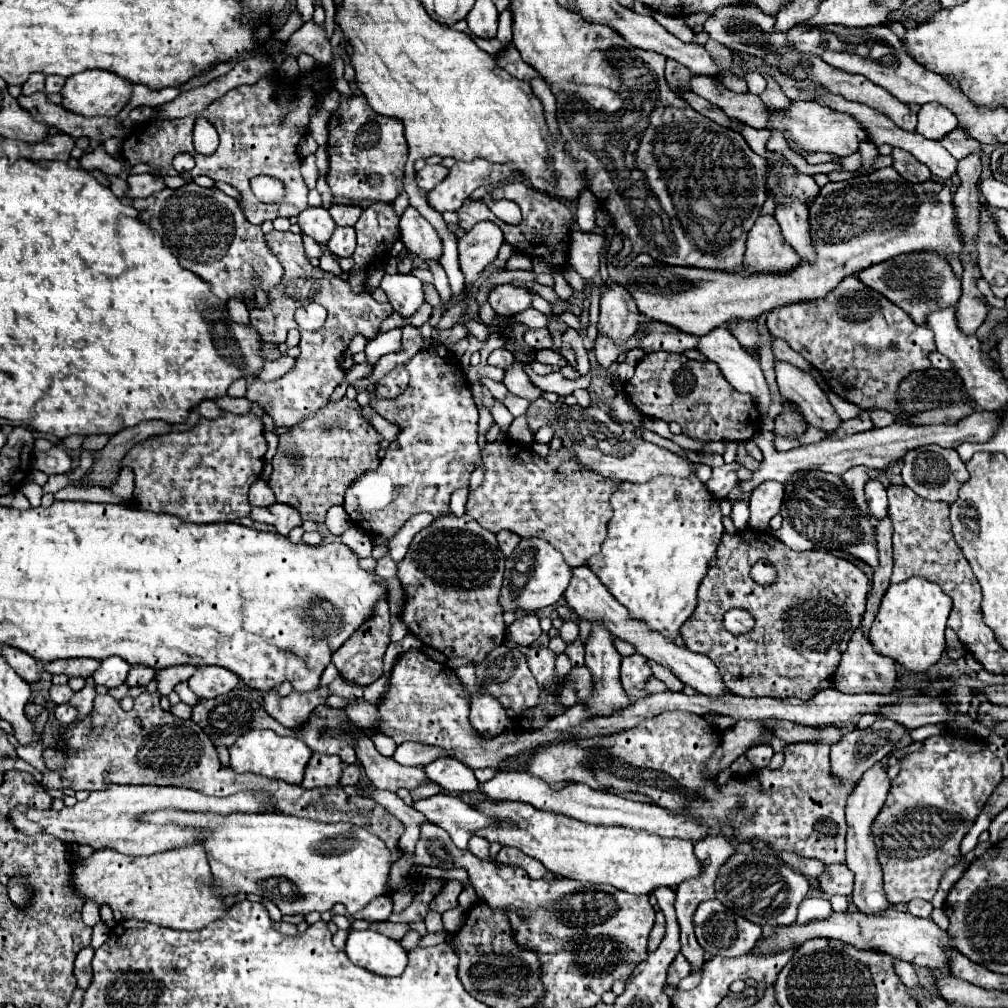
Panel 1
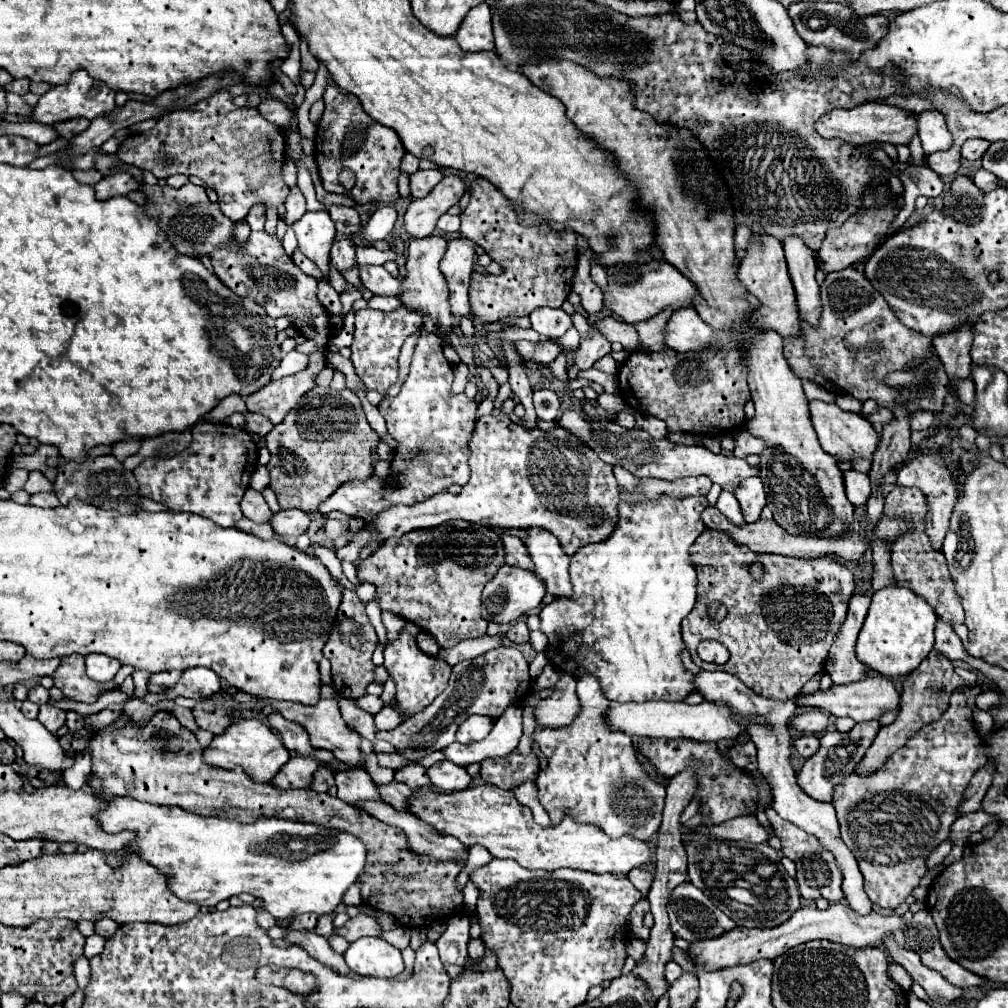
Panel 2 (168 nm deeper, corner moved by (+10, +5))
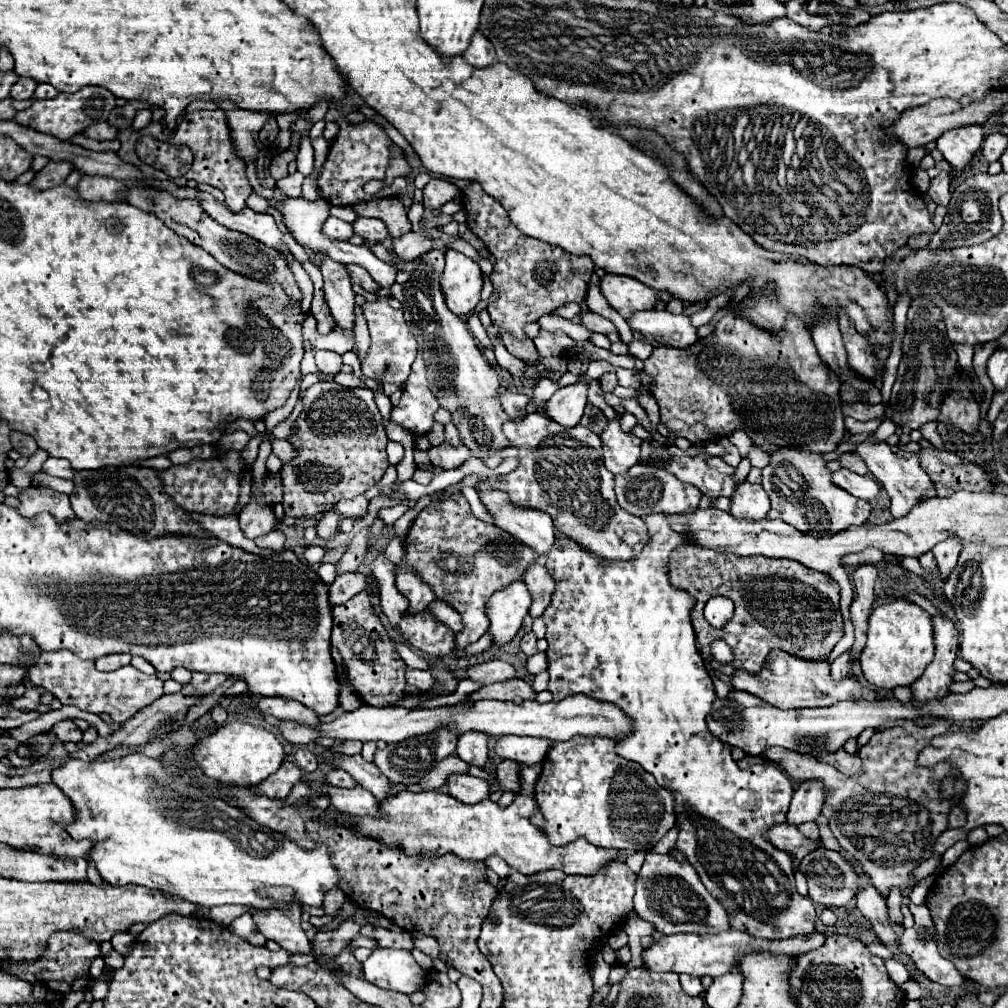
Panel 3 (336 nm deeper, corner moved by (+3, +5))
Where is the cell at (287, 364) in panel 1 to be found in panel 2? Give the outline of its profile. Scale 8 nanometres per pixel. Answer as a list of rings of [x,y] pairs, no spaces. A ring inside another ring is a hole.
[[[290,351],[290,353],[282,359],[280,367],[274,371],[272,379],[282,379],[282,377],[286,377],[286,375],[294,375],[294,373],[298,373],[298,371],[304,371],[306,367],[308,367],[308,355],[298,353],[298,351]]]

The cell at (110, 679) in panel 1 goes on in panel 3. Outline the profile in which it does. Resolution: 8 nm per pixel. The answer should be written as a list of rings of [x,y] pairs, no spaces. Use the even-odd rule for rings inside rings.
[[[113,653],[113,655],[109,655],[109,657],[101,657],[101,659],[97,659],[95,663],[97,663],[97,669],[99,671],[115,671],[115,669],[119,669],[119,667],[123,667],[123,665],[129,665],[129,661],[131,661],[131,655],[127,655],[127,653]]]

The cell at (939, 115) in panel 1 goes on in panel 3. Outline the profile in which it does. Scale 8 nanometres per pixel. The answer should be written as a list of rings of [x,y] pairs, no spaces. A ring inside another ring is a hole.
[[[981,125],[955,127],[945,131],[937,141],[937,149],[943,153],[945,161],[953,167],[953,171],[967,171],[971,167],[973,153],[981,147],[983,129]]]

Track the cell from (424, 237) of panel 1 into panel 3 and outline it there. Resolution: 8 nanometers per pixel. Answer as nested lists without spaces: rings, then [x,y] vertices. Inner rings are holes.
[[[431,249],[429,253],[419,257],[417,269],[411,273],[411,279],[405,285],[391,285],[391,297],[399,299],[405,307],[407,323],[411,325],[411,331],[415,333],[419,345],[427,349],[427,369],[431,377],[431,391],[439,397],[439,403],[443,409],[451,411],[453,423],[459,427],[459,435],[463,439],[463,445],[467,445],[475,457],[489,455],[495,449],[507,447],[507,439],[501,433],[501,423],[507,417],[503,407],[499,405],[497,391],[501,387],[497,371],[487,363],[481,349],[477,347],[473,335],[467,329],[467,323],[459,319],[453,311],[449,311],[445,303],[445,295],[441,291],[441,273],[445,267],[445,249]],[[473,429],[489,431],[493,441],[491,445],[479,445],[473,437]]]

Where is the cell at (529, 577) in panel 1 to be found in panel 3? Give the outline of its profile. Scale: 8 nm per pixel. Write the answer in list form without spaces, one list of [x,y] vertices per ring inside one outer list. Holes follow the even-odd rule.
[[[521,579],[513,581],[509,587],[501,591],[495,591],[487,599],[485,613],[491,621],[489,633],[493,635],[495,643],[509,643],[517,635],[525,615],[529,613],[531,601],[533,597]]]

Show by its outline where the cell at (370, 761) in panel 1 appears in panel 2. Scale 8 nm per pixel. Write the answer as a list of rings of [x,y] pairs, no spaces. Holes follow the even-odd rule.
[[[328,697],[328,699],[320,699],[318,705],[310,707],[310,705],[302,705],[302,703],[288,703],[288,701],[270,701],[272,711],[284,715],[288,721],[296,721],[298,725],[302,725],[310,737],[310,745],[314,749],[326,749],[332,751],[334,757],[342,763],[354,765],[354,767],[362,767],[362,751],[358,747],[360,743],[360,735],[352,729],[348,729],[348,725],[344,723],[340,709],[338,709],[338,699],[336,697]]]

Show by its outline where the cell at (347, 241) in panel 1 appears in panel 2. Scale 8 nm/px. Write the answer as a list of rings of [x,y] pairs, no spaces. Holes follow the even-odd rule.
[[[338,233],[336,241],[334,241],[334,247],[332,247],[332,267],[338,273],[344,273],[344,271],[352,269],[354,265],[358,265],[356,263],[356,249],[346,239],[346,235],[340,235]]]

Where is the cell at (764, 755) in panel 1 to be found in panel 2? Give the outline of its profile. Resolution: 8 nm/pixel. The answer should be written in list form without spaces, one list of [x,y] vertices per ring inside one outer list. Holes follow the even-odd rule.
[[[752,741],[742,743],[742,745],[732,745],[728,749],[728,757],[738,769],[744,769],[744,771],[756,771],[758,769],[758,765],[756,765],[756,745],[752,745]]]

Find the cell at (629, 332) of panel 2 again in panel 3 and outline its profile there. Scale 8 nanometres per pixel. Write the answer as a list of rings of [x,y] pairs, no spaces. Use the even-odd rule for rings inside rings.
[[[587,311],[583,317],[581,317],[581,323],[589,329],[589,331],[597,331],[597,333],[603,333],[609,337],[609,341],[619,341],[619,333],[615,329],[611,329],[611,321],[597,315],[597,313],[591,313]]]

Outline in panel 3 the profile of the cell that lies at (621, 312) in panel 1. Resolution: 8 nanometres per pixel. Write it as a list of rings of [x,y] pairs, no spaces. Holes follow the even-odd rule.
[[[591,361],[587,371],[583,375],[579,375],[577,383],[555,391],[555,395],[545,405],[547,415],[563,427],[573,427],[575,423],[579,423],[579,419],[585,411],[585,405],[587,405],[589,383],[599,379],[603,373],[607,373],[611,369],[613,369],[613,365],[607,361]]]

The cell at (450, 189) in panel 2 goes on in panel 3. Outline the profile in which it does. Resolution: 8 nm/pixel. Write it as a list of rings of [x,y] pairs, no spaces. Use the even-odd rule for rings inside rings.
[[[411,231],[399,239],[393,239],[393,253],[397,255],[397,259],[403,259],[403,261],[419,259],[431,247],[433,247],[433,239],[417,231]]]

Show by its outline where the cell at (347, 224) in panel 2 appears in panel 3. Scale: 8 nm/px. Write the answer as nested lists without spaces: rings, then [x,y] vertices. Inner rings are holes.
[[[357,217],[353,221],[353,231],[367,241],[381,241],[389,235],[385,223],[381,219],[371,219],[371,217]]]

